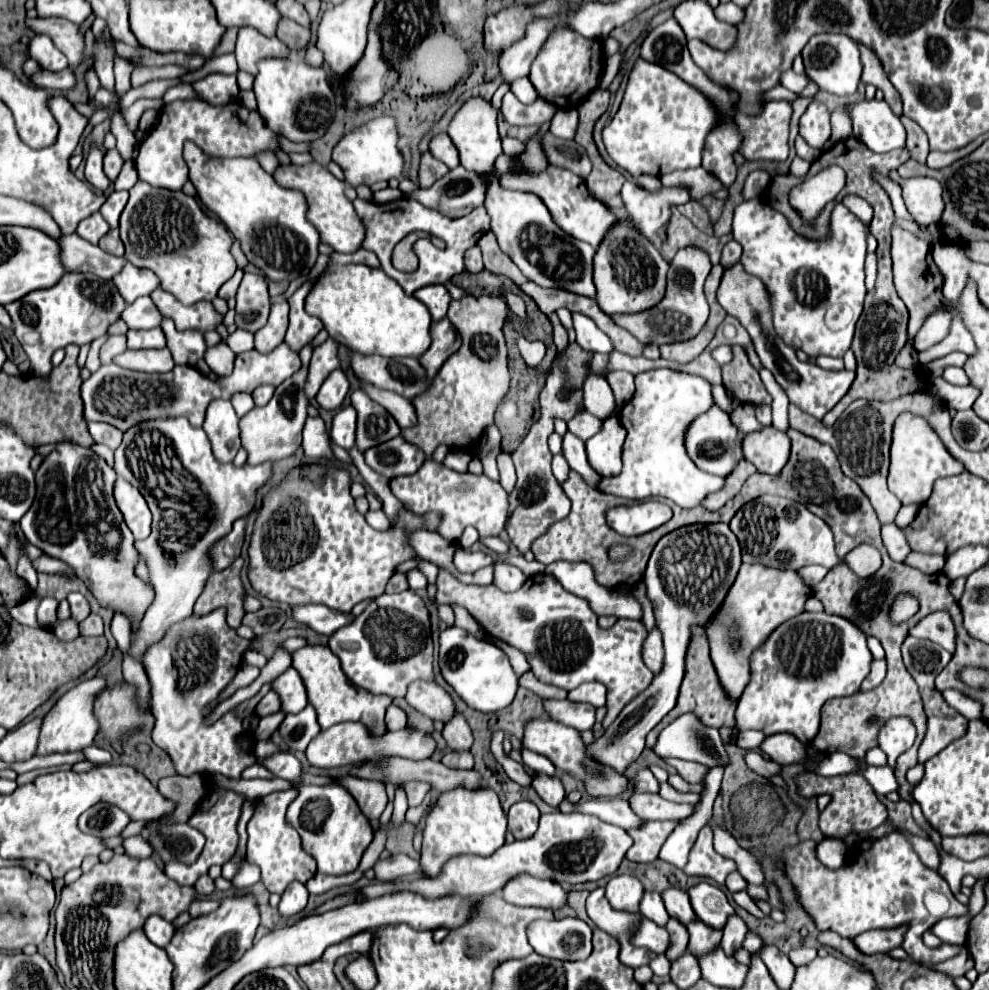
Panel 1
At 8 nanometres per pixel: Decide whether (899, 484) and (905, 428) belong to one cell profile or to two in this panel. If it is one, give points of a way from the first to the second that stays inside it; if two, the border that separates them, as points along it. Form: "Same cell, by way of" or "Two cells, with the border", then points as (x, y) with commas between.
Same cell, by way of (909, 456)

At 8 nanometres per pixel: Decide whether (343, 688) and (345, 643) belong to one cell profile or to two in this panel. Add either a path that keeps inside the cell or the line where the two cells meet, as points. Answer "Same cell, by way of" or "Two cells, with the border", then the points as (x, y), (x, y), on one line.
Two cells, with the border (328, 645), (330, 650), (340, 659), (344, 674), (357, 687), (364, 688), (365, 691), (371, 692), (373, 695), (389, 696), (393, 700)

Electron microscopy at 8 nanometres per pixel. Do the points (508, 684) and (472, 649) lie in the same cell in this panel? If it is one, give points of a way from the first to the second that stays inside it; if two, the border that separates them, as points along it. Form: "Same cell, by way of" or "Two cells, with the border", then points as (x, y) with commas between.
Same cell, by way of (490, 665)

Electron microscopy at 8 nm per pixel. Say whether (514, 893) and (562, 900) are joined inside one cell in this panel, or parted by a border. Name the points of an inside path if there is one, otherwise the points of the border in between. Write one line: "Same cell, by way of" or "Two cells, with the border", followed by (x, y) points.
Same cell, by way of (538, 889)

